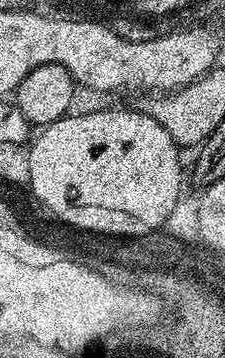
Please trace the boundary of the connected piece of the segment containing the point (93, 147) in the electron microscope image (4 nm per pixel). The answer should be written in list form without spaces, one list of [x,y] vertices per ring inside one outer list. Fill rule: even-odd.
[[[145,111],[82,112],[79,116],[74,115],[67,114],[56,122],[45,125],[39,131],[42,133],[38,137],[35,135],[29,145],[30,161],[28,162],[28,170],[30,171],[30,177],[34,179],[34,188],[38,191],[37,197],[42,196],[39,201],[41,207],[49,205],[50,208],[54,209],[66,208],[66,204],[106,204],[106,208],[126,208],[126,212],[134,212],[134,216],[142,216],[142,220],[150,220],[150,224],[157,224],[161,229],[165,225],[166,219],[169,218],[170,207],[180,203],[178,195],[182,192],[182,160],[178,157],[180,148],[179,145],[174,143],[174,139],[168,134],[168,130],[164,130],[164,126],[160,126],[160,122],[156,122],[156,118],[152,118]]]

